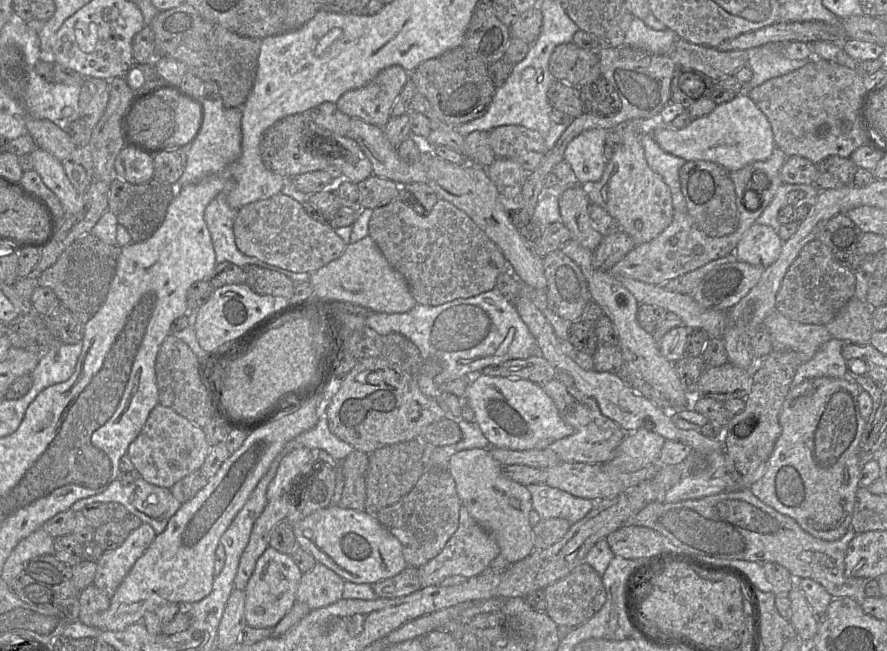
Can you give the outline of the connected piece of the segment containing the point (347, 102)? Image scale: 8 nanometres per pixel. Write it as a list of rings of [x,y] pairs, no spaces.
[[[390,66],[381,70],[367,85],[343,94],[336,106],[350,118],[384,127],[408,79],[410,74],[401,66]]]

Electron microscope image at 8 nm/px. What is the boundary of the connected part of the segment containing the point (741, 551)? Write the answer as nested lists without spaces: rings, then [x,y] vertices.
[[[747,488],[671,503],[655,501],[630,517],[625,526],[651,528],[667,538],[670,542],[670,549],[690,552],[699,556],[742,559],[761,564],[776,562],[787,568],[795,579],[811,578],[820,583],[834,598],[850,597],[861,603],[866,597],[865,585],[869,579],[850,577],[846,575],[845,571],[847,548],[857,533],[850,528],[838,540],[826,541],[816,538],[803,530],[793,518],[781,514],[765,504]]]

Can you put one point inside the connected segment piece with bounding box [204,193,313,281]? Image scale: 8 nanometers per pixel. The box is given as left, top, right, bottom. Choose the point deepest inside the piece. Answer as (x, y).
(219, 216)

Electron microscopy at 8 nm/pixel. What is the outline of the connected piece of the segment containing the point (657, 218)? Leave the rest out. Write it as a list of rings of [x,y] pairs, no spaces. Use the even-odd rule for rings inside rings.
[[[633,119],[607,130],[617,131],[623,138],[623,144],[607,161],[601,179],[584,185],[591,204],[601,206],[614,217],[619,229],[628,234],[636,245],[657,237],[669,226],[675,213],[668,185],[649,167],[644,155],[641,137],[651,133],[653,126],[653,119]]]

